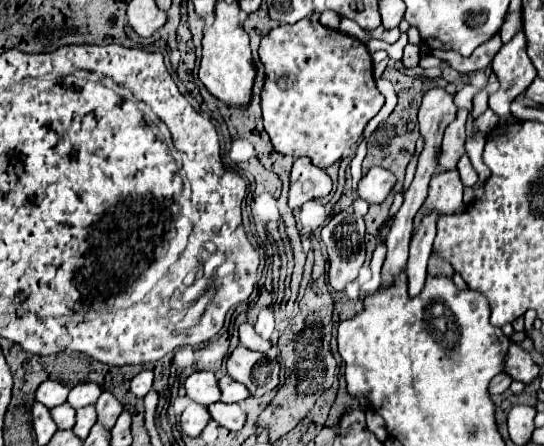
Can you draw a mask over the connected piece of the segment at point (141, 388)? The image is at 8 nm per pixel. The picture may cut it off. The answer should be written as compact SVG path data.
M141 371L131 381L131 393L139 399L145 397L145 393L151 389L151 383L153 383L153 371Z

